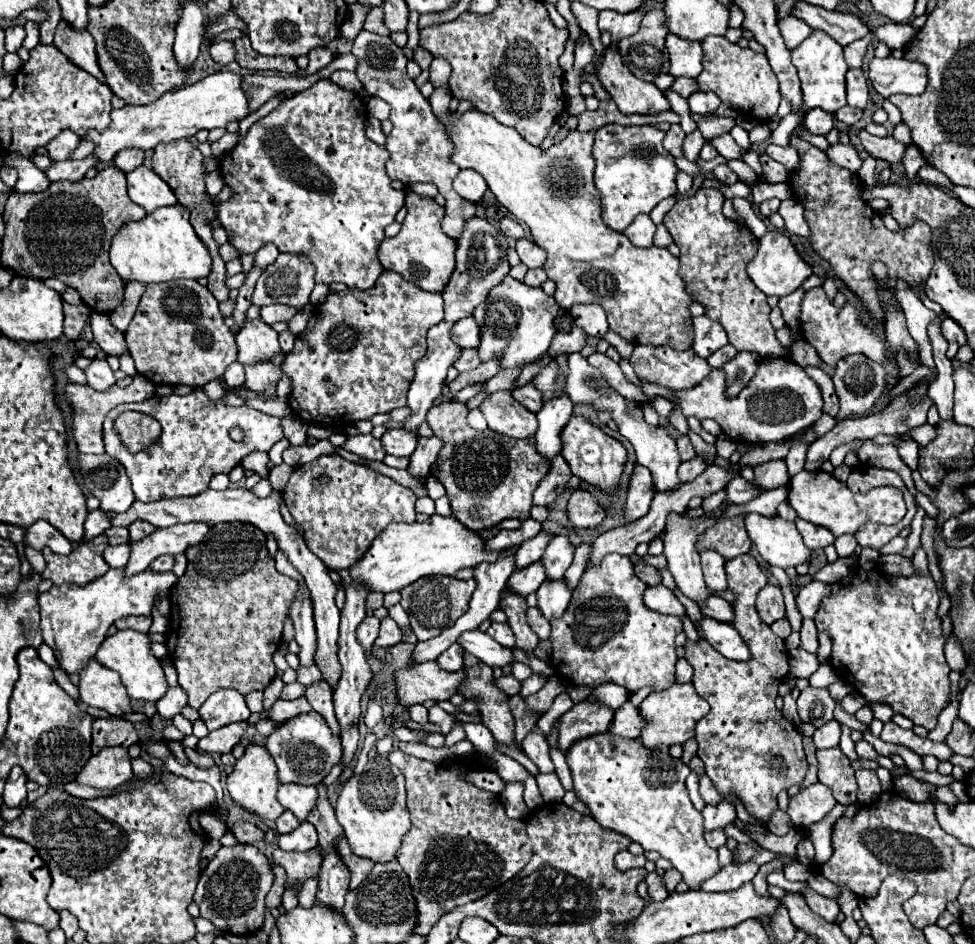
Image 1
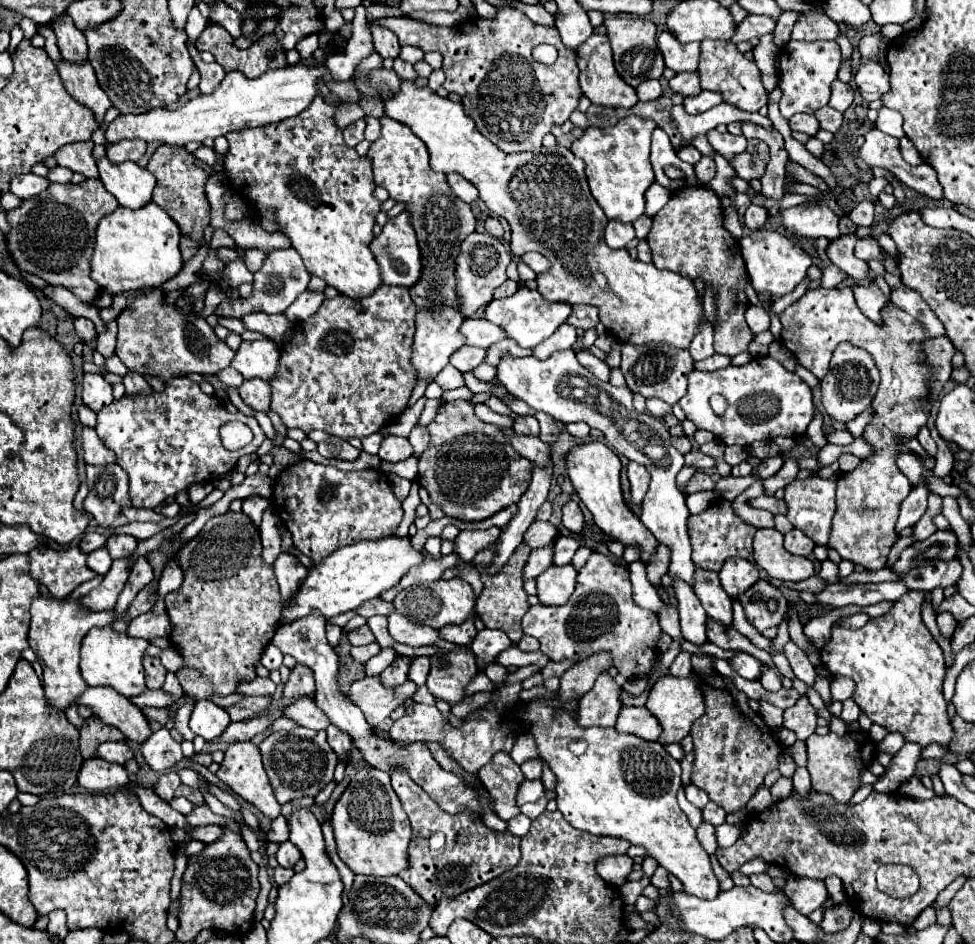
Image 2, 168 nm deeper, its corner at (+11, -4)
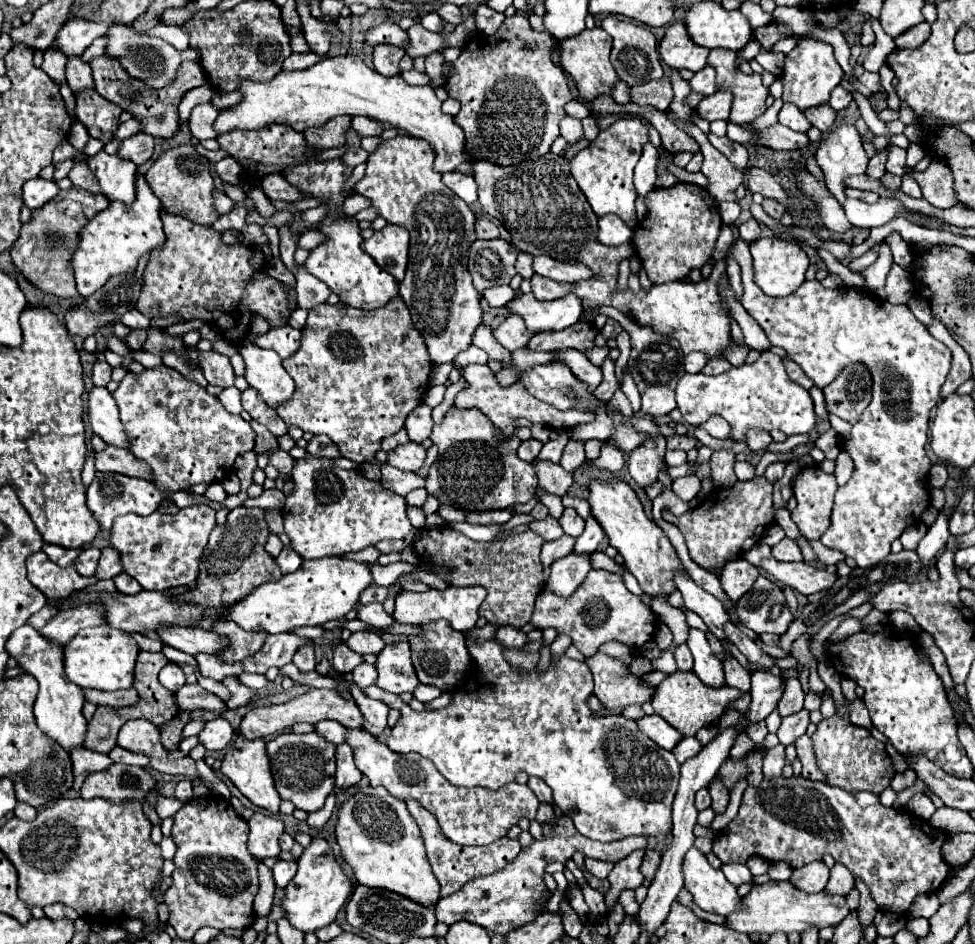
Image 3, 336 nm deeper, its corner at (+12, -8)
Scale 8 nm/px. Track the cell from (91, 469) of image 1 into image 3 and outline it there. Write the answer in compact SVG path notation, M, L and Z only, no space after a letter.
M97 472L91 486L87 488L87 506L101 524L103 530L109 530L113 520L123 514L139 514L139 516L149 516L159 508L159 504L167 498L165 492L161 492L155 484L139 478L131 478L125 474L115 474L115 472Z

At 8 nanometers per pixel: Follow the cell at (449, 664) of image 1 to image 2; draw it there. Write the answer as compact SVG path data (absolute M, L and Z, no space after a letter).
M418 656L418 658L412 662L412 668L410 668L410 672L408 672L408 678L410 678L412 682L416 682L418 686L424 686L428 674L430 674L430 656Z

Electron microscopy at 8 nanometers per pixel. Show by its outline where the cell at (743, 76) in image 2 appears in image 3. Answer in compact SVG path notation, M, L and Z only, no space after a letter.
M715 48L711 50L707 64L717 68L717 88L731 88L733 92L733 108L729 120L735 124L753 122L759 118L767 106L765 100L769 96L769 88L763 86L759 74L743 74L735 68L735 54L731 50Z

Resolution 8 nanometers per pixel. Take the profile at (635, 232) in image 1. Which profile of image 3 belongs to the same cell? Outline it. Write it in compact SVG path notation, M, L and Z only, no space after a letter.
M607 214L599 218L599 232L597 240L605 246L619 246L623 242L629 242L633 236L633 230L615 214Z

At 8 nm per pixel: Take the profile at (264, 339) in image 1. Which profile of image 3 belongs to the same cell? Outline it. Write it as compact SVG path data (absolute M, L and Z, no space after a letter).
M243 340L239 346L239 354L243 356L247 366L245 378L249 386L259 392L261 400L269 408L277 410L281 404L291 400L295 384L283 368L283 360L277 356L277 352L257 348L249 340Z

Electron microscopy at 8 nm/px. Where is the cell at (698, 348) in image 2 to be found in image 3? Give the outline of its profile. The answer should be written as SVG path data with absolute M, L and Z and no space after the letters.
M693 352L693 354L685 356L685 372L689 372L689 374L701 372L705 364L707 364L707 358L699 356L699 352Z

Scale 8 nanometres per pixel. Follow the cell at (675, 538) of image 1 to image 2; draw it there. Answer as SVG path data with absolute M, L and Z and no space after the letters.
M672 578L672 590L678 600L678 612L680 612L680 628L682 636L692 644L704 644L706 638L706 612L696 598L694 590L688 582L682 578Z

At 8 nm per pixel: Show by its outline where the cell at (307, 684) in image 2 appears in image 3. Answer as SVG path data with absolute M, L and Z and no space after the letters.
M309 640L307 644L299 646L295 656L293 656L293 664L301 670L301 672L307 672L307 670L315 670L315 644L313 640Z

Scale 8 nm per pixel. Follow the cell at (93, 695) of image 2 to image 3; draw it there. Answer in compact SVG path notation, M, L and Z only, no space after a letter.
M145 718L127 720L119 730L117 745L119 748L129 750L129 752L149 756L151 768L155 768L163 774L183 774L189 778L199 778L207 788L213 786L209 780L205 780L199 774L193 758L167 760L167 750L163 748L161 738L159 738L159 728Z

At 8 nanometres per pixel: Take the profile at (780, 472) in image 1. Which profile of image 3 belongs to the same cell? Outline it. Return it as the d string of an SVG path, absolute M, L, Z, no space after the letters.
M775 462L775 464L769 464L767 470L765 470L765 478L769 482L777 482L779 478L783 478L783 472L785 472L785 464L783 462Z

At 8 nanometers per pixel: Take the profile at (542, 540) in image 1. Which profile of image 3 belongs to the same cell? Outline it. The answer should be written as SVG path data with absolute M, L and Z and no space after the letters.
M547 516L545 520L535 520L529 524L529 528L539 536L543 536L543 540L557 540L559 536L563 536L559 520L555 520L553 516Z

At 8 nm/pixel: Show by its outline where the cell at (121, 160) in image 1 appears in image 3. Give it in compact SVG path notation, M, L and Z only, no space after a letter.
M139 132L131 138L125 138L119 148L119 156L135 162L137 166L147 162L151 158L151 154L153 154L153 138L145 132Z

